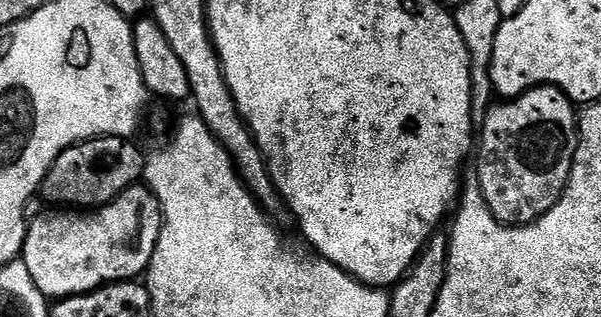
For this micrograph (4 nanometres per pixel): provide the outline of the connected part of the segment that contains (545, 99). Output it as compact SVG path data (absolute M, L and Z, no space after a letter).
M534 86L517 98L501 100L490 106L485 121L479 126L475 169L477 182L481 185L481 197L502 226L525 226L555 208L569 186L578 137L579 114L575 103L558 86Z

